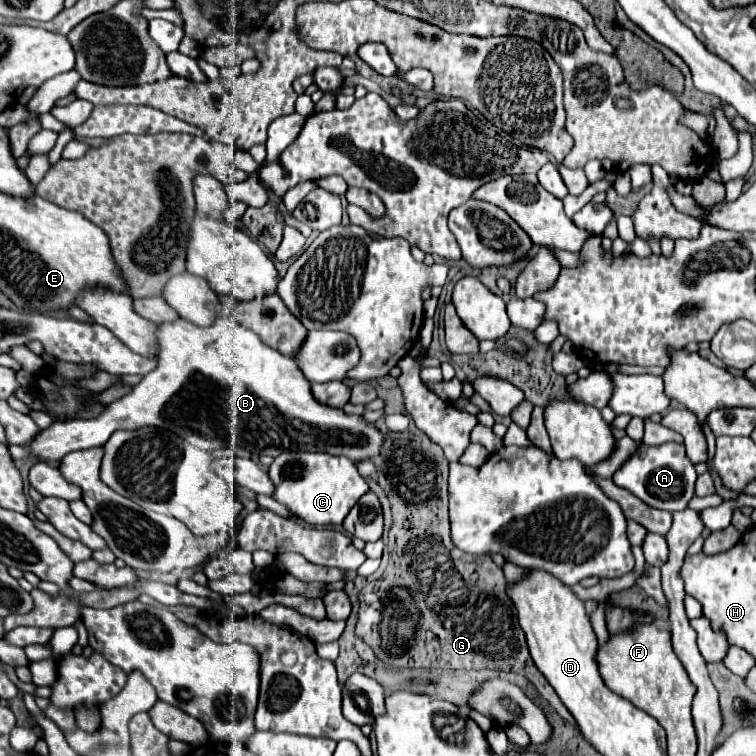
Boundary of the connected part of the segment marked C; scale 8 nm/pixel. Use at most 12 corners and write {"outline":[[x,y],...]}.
{"outline":[[285,451],[271,497],[315,527],[369,491],[351,459]]}

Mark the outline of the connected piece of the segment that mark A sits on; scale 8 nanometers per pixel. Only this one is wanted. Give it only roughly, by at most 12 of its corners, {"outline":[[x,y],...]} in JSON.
{"outline":[[641,443],[613,483],[671,513],[695,495],[685,445]]}

